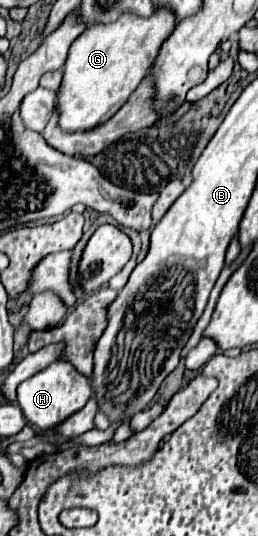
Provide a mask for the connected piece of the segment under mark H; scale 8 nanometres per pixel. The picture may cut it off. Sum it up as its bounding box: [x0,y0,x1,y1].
[18,359,92,431]

